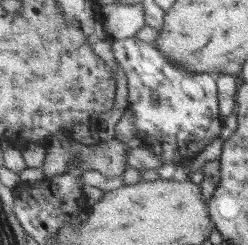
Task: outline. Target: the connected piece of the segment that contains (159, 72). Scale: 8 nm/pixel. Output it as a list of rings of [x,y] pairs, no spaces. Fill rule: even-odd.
[[[137,36],[113,39],[112,51],[125,72],[129,97],[126,109],[134,117],[135,138],[154,149],[163,165],[190,171],[192,161],[222,133],[223,116],[219,107],[219,86],[215,75],[190,73],[176,61],[160,53],[152,42]]]

